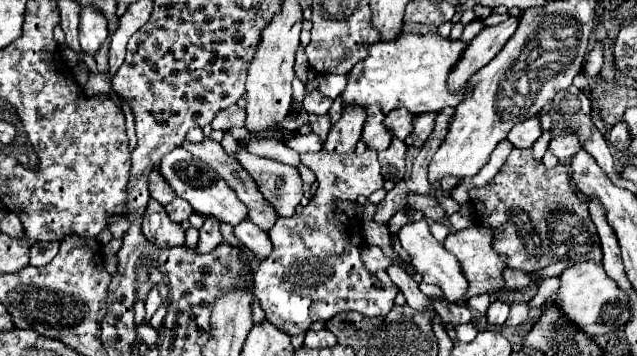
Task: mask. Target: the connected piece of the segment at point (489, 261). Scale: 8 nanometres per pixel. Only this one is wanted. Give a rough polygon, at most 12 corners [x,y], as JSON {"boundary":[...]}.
{"boundary":[[485,225],[449,233],[443,245],[469,281],[467,297],[501,289],[505,255]]}

